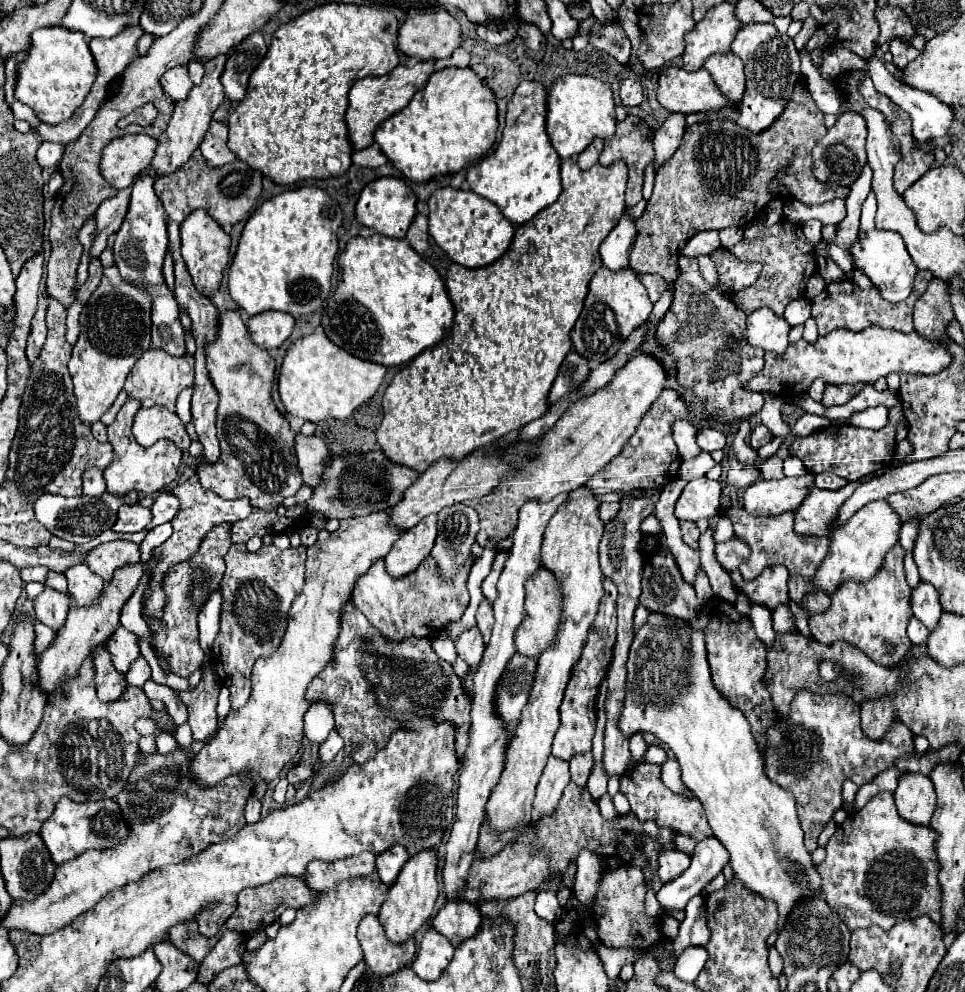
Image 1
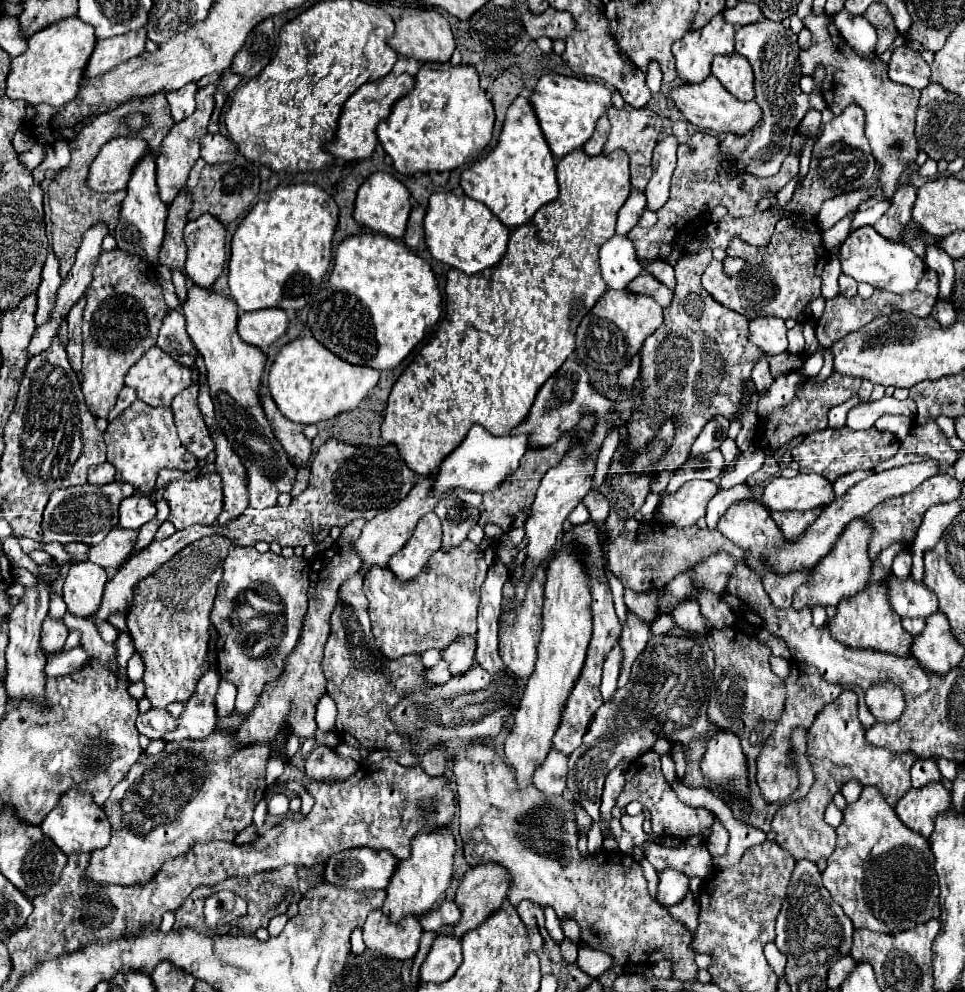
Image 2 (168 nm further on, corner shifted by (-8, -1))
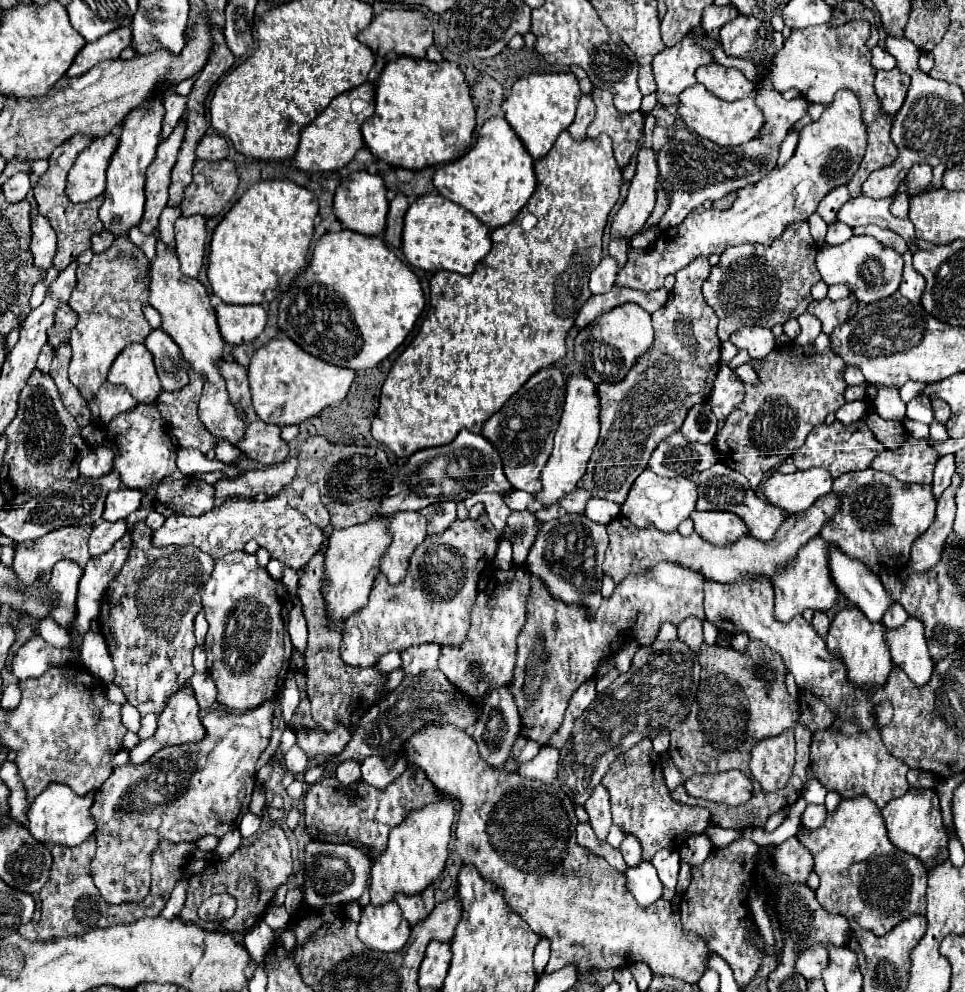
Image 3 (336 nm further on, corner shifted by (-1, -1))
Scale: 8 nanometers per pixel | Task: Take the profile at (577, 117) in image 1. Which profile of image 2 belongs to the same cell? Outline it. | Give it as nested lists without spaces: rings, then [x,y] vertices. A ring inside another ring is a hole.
[[[543,75],[533,95],[529,97],[529,103],[533,103],[533,109],[537,113],[537,121],[541,125],[543,135],[547,137],[547,145],[555,159],[565,157],[567,153],[581,149],[585,141],[593,135],[595,123],[601,115],[607,113],[611,107],[611,91],[599,83],[589,79],[577,79],[577,77],[565,77],[565,75]]]

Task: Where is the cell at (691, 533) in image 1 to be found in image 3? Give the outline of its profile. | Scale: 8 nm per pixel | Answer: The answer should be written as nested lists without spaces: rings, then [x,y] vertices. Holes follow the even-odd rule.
[[[828,493],[828,495],[820,497],[818,501],[814,501],[814,505],[806,513],[790,515],[784,521],[782,529],[778,529],[778,533],[774,535],[772,541],[764,543],[764,541],[758,541],[758,539],[746,535],[726,547],[716,547],[716,545],[704,541],[698,533],[682,537],[678,531],[664,533],[654,527],[638,529],[636,525],[630,525],[628,519],[616,517],[614,521],[608,523],[610,545],[608,545],[606,561],[604,561],[602,569],[604,569],[604,575],[610,575],[616,583],[620,583],[630,573],[642,573],[646,569],[652,569],[660,561],[682,563],[694,571],[702,571],[706,575],[706,579],[712,579],[718,583],[752,581],[752,579],[758,579],[758,575],[772,579],[774,573],[780,573],[780,569],[784,571],[788,567],[788,563],[792,563],[796,559],[800,547],[804,547],[814,535],[818,535],[818,531],[826,523],[832,521],[832,517],[838,513],[838,509],[840,509],[840,497],[836,497],[834,493]]]

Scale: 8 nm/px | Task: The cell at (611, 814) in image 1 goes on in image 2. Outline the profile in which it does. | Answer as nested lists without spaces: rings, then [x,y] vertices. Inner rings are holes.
[[[623,815],[621,823],[635,837],[635,847],[639,847],[645,853],[645,859],[657,871],[671,867],[671,869],[677,869],[690,878],[705,878],[712,872],[713,857],[709,855],[705,845],[693,847],[689,843],[683,843],[679,847],[661,847],[657,843],[649,843],[647,835],[641,829],[643,819],[645,819],[643,815],[637,815],[637,817]]]

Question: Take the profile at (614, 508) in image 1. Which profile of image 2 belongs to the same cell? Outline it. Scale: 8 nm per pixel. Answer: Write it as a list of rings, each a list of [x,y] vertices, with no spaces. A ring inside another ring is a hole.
[[[589,491],[585,497],[583,497],[583,505],[587,507],[589,511],[589,517],[593,521],[605,521],[607,515],[609,515],[609,501],[601,495],[601,493],[595,493],[595,491]]]

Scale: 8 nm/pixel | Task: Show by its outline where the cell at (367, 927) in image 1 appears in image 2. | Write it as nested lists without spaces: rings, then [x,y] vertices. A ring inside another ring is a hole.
[[[373,909],[363,925],[365,945],[391,959],[411,959],[419,949],[419,937],[421,925],[415,917],[405,917],[401,925],[393,925],[381,909]]]

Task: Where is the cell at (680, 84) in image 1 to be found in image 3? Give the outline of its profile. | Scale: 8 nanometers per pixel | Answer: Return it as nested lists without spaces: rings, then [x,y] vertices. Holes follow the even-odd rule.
[[[696,83],[694,87],[686,89],[680,95],[680,105],[678,105],[678,115],[682,117],[682,121],[686,123],[686,129],[710,139],[722,147],[736,147],[742,145],[746,141],[750,141],[752,137],[758,135],[760,127],[762,127],[762,111],[758,109],[758,105],[754,103],[752,97],[744,97],[738,99],[734,103],[726,103],[718,97],[714,97],[704,85]]]

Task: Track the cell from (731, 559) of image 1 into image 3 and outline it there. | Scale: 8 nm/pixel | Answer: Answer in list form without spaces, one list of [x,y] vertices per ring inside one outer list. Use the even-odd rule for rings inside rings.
[[[658,563],[654,569],[638,575],[626,577],[616,585],[612,597],[604,599],[594,617],[586,617],[586,609],[578,605],[566,605],[554,597],[550,597],[548,589],[532,577],[532,591],[526,603],[526,625],[518,637],[518,661],[514,671],[514,681],[510,683],[510,691],[514,693],[522,723],[526,725],[526,739],[546,743],[550,735],[560,727],[564,719],[564,711],[568,707],[570,695],[588,679],[596,675],[598,661],[604,655],[612,655],[620,649],[620,631],[622,643],[628,639],[640,639],[642,645],[652,645],[656,639],[658,627],[664,621],[678,625],[686,617],[694,615],[704,619],[704,597],[702,585],[706,577],[700,571],[692,571],[690,567],[676,563]],[[542,633],[546,637],[546,651],[550,661],[546,665],[546,679],[542,681],[538,697],[526,705],[526,697],[522,691],[524,685],[524,667],[532,657],[534,637]]]

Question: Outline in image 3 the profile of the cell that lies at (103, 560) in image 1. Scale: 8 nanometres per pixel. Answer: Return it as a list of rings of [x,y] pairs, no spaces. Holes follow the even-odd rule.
[[[102,521],[98,525],[94,525],[90,539],[88,539],[88,547],[90,547],[90,555],[98,557],[108,553],[114,543],[126,533],[126,521],[116,521],[116,523],[108,523]]]

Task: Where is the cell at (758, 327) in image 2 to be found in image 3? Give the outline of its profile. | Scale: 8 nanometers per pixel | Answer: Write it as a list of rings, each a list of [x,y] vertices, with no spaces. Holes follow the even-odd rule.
[[[746,327],[738,329],[738,333],[730,335],[730,341],[738,349],[746,349],[750,359],[764,359],[768,353],[774,351],[774,333],[768,327]]]

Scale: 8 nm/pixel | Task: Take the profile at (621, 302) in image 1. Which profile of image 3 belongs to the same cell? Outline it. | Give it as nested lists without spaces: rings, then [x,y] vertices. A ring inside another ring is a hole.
[[[624,303],[602,313],[596,321],[582,327],[574,339],[574,359],[580,371],[594,383],[616,383],[626,377],[636,357],[652,345],[652,315],[636,303]]]

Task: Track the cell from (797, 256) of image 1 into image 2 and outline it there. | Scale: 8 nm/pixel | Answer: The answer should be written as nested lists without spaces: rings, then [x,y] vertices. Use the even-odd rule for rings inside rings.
[[[781,219],[767,247],[753,247],[735,237],[727,247],[727,255],[743,259],[749,267],[737,273],[737,277],[729,277],[721,261],[713,259],[709,263],[703,273],[703,287],[717,303],[741,313],[749,321],[755,317],[793,317],[797,321],[809,317],[811,301],[821,295],[821,271],[829,261],[829,251],[821,245],[821,229],[817,223]]]

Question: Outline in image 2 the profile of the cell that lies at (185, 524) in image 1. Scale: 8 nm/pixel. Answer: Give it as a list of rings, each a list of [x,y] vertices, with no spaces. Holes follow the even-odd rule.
[[[201,475],[193,481],[171,481],[165,487],[163,499],[169,503],[169,521],[175,529],[185,529],[189,525],[211,525],[223,509],[223,489],[221,477]]]

